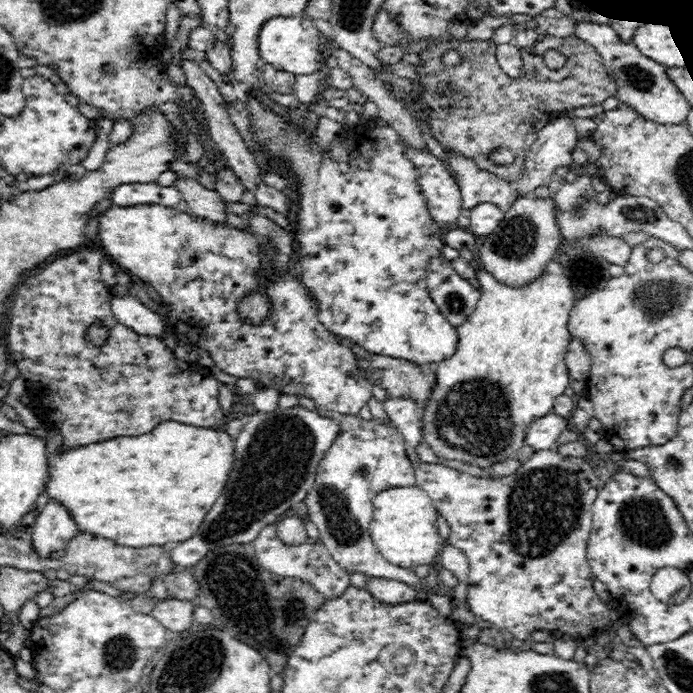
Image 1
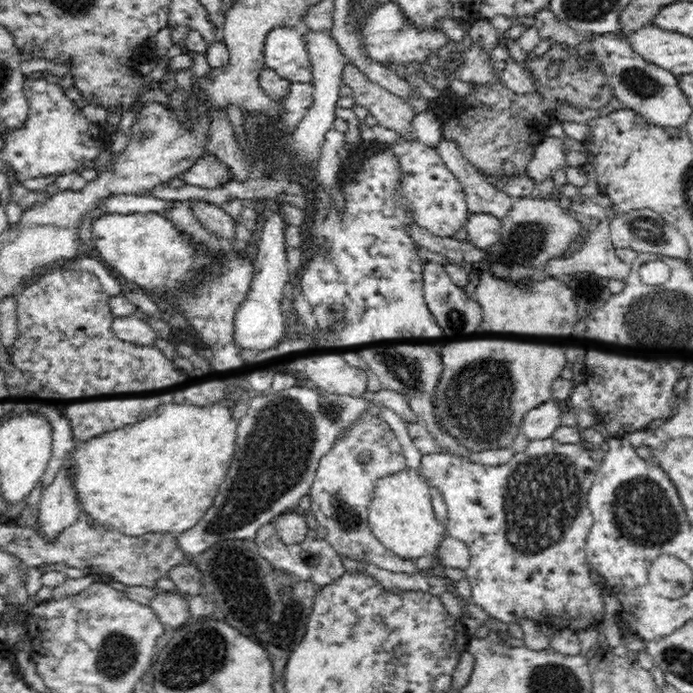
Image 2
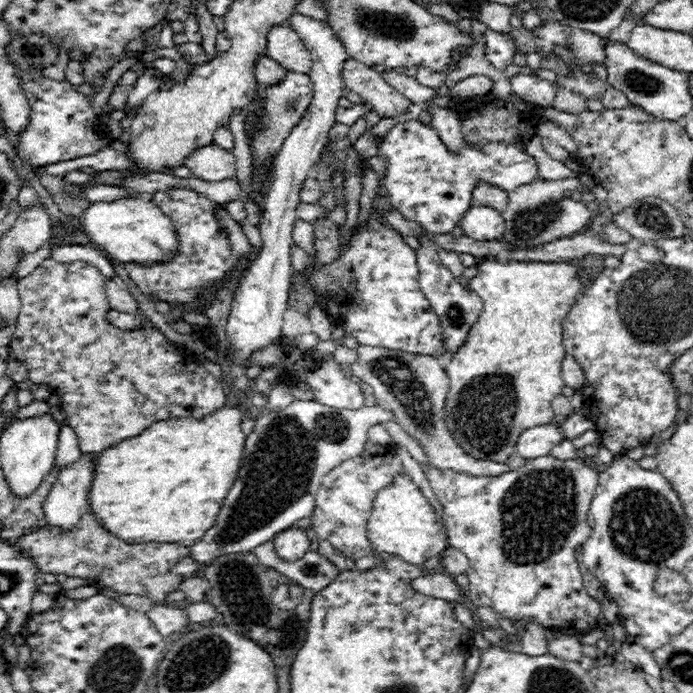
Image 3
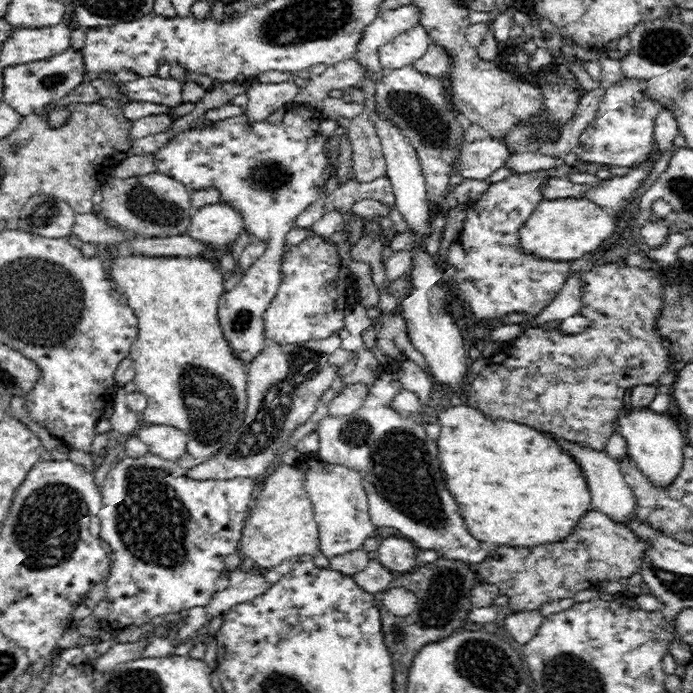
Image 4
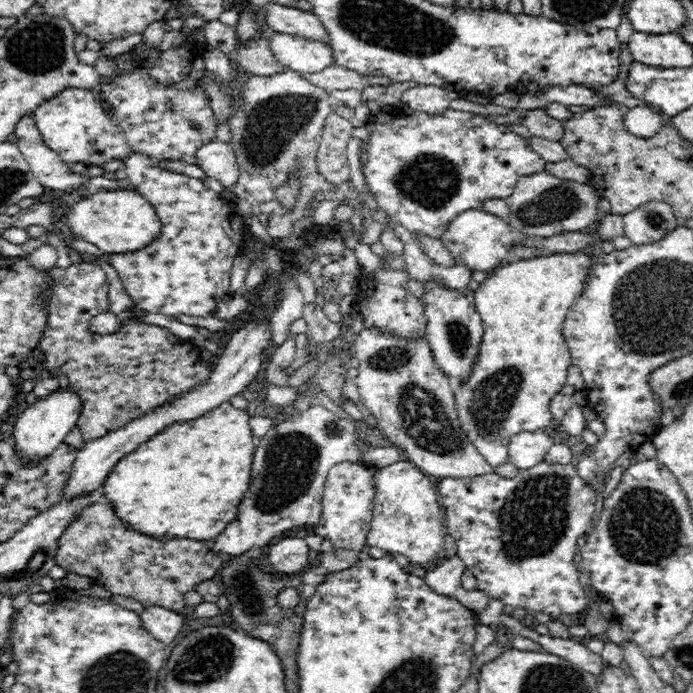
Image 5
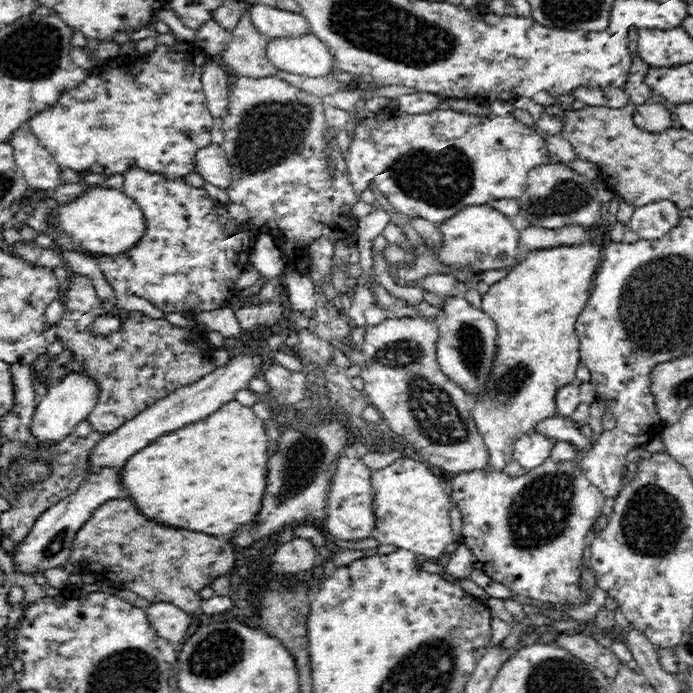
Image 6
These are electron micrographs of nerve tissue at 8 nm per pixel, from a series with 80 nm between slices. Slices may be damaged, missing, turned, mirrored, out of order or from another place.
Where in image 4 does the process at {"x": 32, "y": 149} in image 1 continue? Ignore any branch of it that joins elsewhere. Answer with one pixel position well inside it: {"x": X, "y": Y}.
{"x": 619, "y": 132}

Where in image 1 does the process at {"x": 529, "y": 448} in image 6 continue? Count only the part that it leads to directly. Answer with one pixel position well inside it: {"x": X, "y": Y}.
{"x": 542, "y": 435}

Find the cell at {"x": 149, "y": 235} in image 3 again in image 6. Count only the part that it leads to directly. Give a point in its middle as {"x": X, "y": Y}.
{"x": 104, "y": 220}

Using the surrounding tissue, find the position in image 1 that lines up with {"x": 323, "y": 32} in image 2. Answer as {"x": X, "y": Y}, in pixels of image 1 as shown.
{"x": 322, "y": 24}

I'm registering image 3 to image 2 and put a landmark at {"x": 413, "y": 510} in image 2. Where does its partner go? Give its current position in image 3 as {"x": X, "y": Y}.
{"x": 414, "y": 519}

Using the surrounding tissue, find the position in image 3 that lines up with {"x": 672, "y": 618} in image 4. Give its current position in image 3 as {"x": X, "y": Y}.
{"x": 15, "y": 614}

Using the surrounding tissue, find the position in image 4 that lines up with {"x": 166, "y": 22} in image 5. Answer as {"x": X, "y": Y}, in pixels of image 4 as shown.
{"x": 531, "y": 18}

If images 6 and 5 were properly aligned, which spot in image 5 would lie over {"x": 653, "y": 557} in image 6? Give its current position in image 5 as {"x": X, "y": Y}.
{"x": 645, "y": 561}

